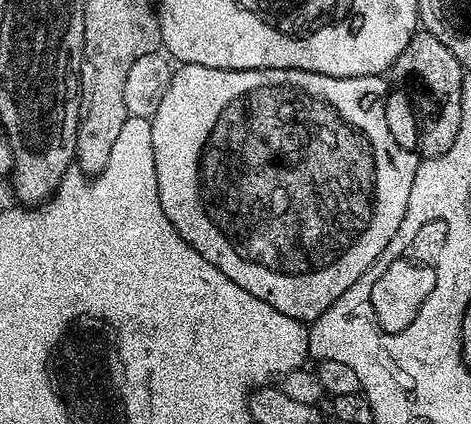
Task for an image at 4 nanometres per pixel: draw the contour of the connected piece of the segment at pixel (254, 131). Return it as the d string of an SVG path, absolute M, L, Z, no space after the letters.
M181 64L174 71L171 78L171 86L167 86L167 95L163 97L163 102L159 102L159 110L151 117L151 142L155 150L155 174L157 175L157 189L159 190L159 202L161 203L161 214L169 219L169 227L172 231L178 232L186 245L192 248L194 253L203 258L211 266L215 266L235 286L243 286L247 294L255 294L263 302L269 301L269 260L337 260L341 268L341 276L345 272L353 272L349 280L357 280L371 265L383 250L387 250L387 242L395 238L395 230L399 230L399 222L403 222L403 214L407 214L407 198L411 198L411 182L415 182L415 170L419 163L419 156L416 151L408 152L403 145L395 142L395 132L381 132L381 124L365 124L367 122L367 108L357 108L357 96L327 96L327 76L315 74L314 72L304 72L303 70L291 70L290 68L252 68L251 70L235 70L234 68L208 68L198 64Z

